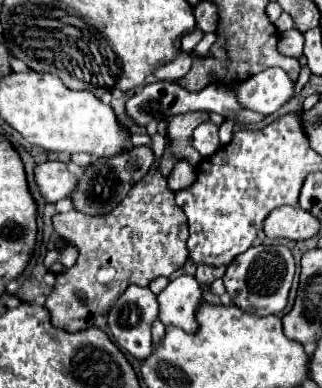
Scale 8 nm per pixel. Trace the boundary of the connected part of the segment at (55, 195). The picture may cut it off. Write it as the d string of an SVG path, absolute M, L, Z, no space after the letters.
M64 162L38 164L34 174L46 202L58 202L76 190L76 176L66 168Z

